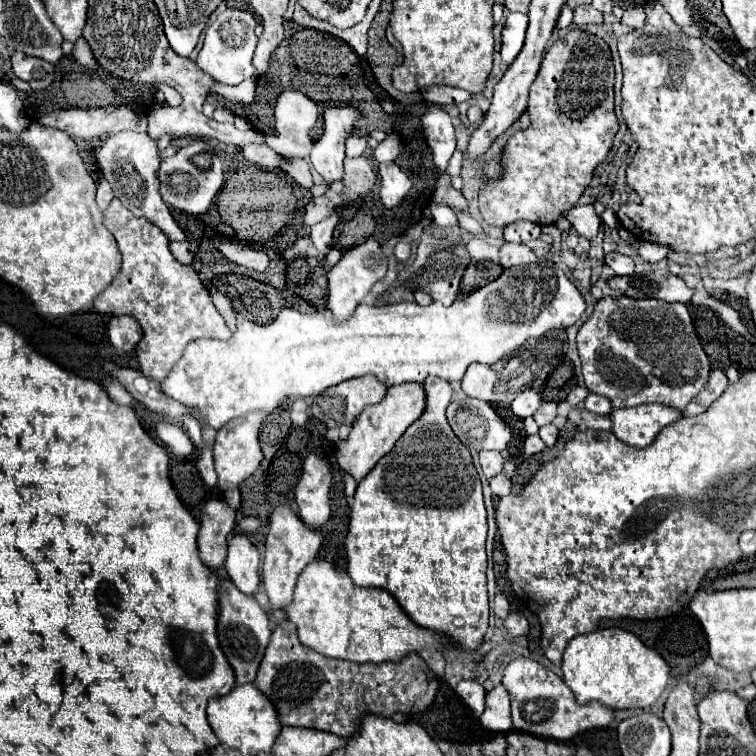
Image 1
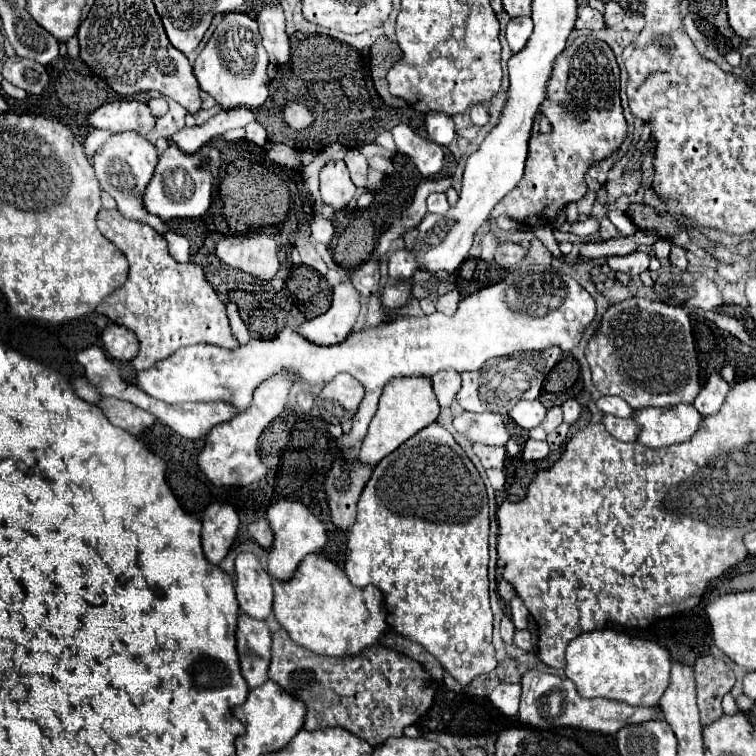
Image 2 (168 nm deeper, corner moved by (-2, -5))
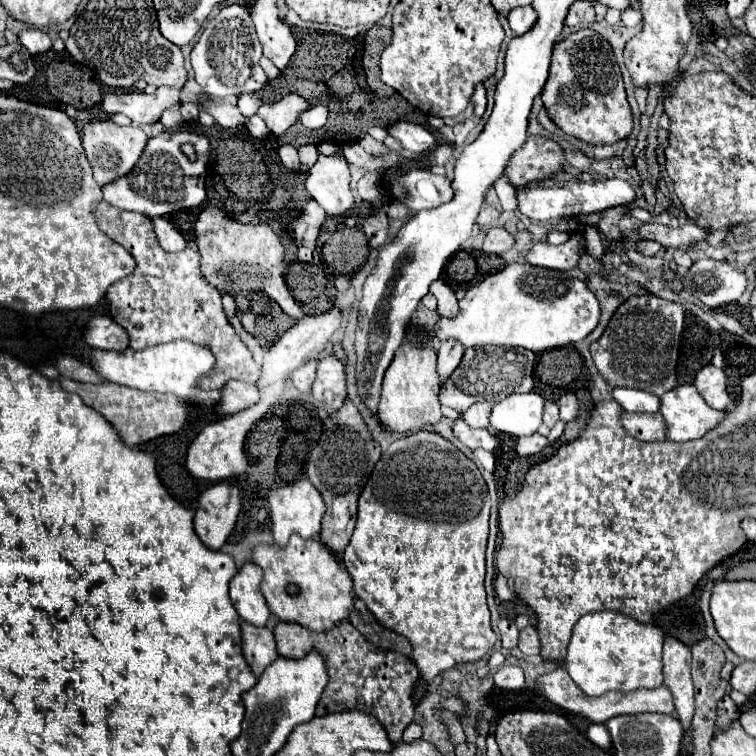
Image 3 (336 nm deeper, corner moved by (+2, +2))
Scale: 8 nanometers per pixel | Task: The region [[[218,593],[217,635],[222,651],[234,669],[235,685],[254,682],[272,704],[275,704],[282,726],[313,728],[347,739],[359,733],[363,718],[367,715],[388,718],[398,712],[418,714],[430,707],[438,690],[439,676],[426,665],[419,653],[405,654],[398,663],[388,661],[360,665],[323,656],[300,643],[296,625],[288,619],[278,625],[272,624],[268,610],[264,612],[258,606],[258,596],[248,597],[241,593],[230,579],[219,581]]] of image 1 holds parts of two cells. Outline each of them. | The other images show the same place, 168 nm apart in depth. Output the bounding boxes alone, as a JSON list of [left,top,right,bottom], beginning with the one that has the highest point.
[[217,579,272,685],[254,619,439,739]]

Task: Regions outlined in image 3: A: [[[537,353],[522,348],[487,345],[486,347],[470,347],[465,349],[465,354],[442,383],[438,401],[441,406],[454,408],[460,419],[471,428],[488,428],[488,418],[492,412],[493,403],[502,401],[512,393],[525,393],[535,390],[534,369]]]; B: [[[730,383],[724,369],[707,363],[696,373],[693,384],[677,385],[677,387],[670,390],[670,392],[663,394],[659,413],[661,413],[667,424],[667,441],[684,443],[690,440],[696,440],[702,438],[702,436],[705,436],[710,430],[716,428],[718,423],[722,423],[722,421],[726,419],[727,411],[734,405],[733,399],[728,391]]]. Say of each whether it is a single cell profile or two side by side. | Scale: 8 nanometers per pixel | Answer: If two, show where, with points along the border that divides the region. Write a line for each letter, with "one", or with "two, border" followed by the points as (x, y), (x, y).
A: two, border (492, 403), (485, 399), (476, 401), (460, 415)
B: two, border (693, 384), (698, 394), (710, 406), (719, 410), (727, 410)

